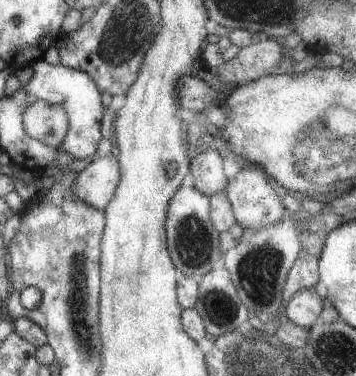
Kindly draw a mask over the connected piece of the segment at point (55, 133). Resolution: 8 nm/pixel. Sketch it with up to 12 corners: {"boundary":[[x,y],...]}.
{"boundary":[[36,102],[23,115],[26,135],[56,151],[66,116]]}

